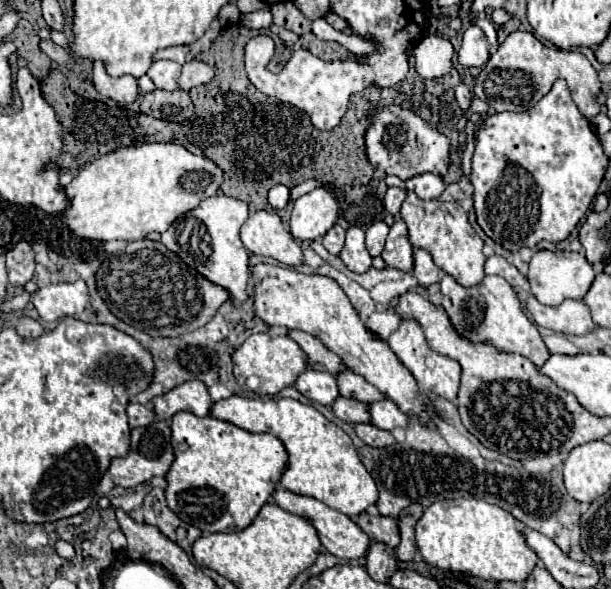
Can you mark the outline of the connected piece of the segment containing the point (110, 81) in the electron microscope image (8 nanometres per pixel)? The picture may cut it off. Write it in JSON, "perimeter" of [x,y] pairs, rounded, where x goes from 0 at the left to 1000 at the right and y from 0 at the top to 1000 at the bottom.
{"perimeter":[[[165,105],[152,109],[152,143],[162,160],[185,166],[191,177],[214,177],[227,163],[224,136],[218,129],[182,132]]]}

